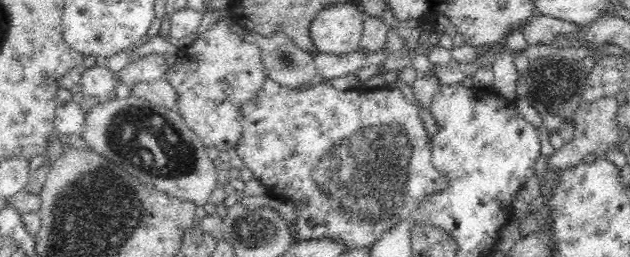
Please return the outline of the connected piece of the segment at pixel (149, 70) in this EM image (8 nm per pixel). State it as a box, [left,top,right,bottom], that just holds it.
[115,53,167,88]

